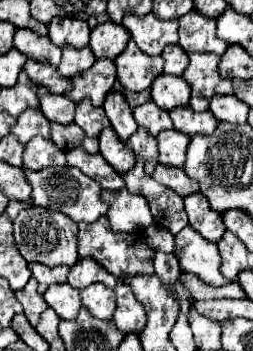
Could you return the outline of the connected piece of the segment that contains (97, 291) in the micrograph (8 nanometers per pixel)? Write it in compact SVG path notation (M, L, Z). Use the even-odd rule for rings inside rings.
M93 283L81 291L81 303L93 317L109 321L115 311L115 293L101 283Z

